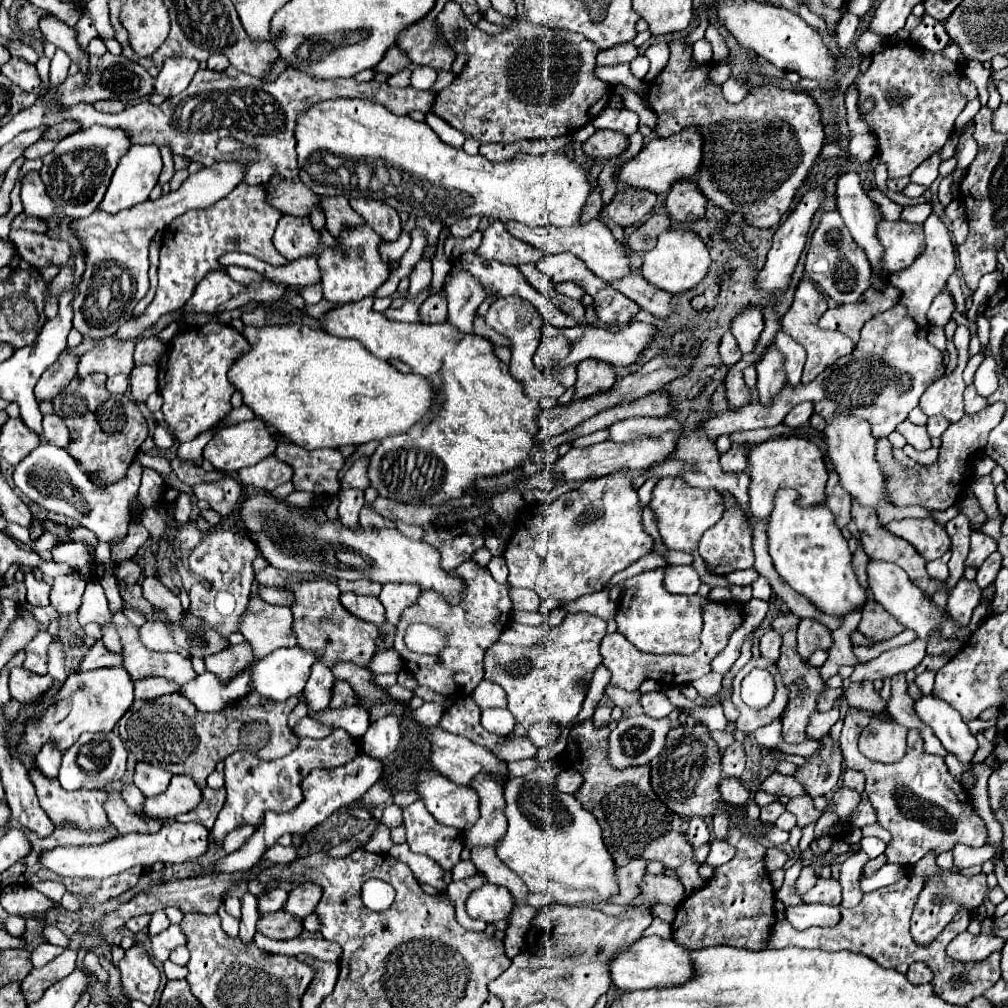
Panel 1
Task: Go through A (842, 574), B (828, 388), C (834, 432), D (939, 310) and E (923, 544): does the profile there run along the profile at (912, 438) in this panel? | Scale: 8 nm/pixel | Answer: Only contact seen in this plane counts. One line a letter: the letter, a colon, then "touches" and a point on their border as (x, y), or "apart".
A: apart
B: touches (900, 422)
C: apart
D: apart
E: apart

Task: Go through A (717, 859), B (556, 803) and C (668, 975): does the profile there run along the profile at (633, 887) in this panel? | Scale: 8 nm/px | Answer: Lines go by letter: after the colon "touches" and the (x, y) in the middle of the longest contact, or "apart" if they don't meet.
A: apart
B: touches (618, 884)
C: apart

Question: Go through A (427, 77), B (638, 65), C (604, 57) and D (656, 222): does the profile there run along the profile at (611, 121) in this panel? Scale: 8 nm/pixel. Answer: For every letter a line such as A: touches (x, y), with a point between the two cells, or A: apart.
A: apart
B: apart
C: apart
D: apart

